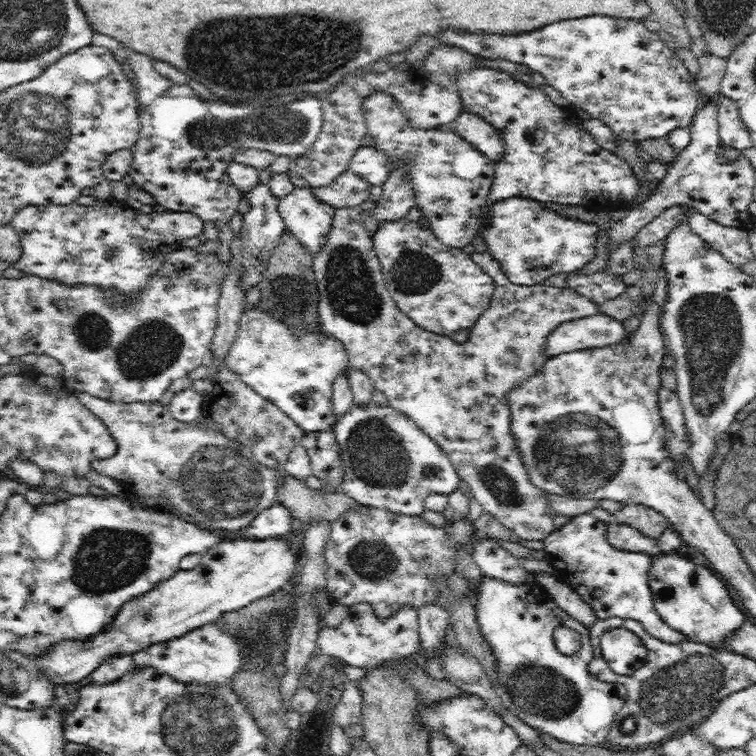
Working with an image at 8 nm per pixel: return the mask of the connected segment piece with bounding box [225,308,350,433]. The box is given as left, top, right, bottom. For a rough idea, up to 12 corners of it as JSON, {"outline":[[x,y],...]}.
{"outline":[[271,312],[240,318],[225,363],[304,432],[332,430],[345,346]]}

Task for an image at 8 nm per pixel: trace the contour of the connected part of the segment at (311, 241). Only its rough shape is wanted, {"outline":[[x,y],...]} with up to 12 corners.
{"outline":[[313,188],[280,200],[285,231],[314,255],[326,244],[337,211]]}

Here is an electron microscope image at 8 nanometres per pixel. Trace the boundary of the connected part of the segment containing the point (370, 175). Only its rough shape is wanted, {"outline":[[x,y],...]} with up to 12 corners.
{"outline":[[376,147],[356,150],[349,170],[382,187],[392,172],[388,156]]}

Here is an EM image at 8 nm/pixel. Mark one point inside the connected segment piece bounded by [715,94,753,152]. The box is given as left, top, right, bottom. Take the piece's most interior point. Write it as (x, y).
(732, 131)

